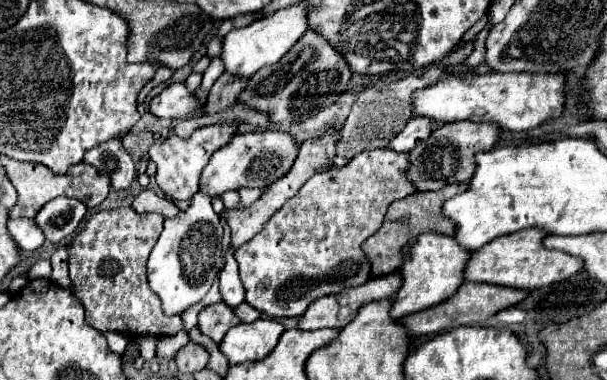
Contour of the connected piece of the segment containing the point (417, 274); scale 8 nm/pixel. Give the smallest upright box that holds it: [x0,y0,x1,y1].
[391,233,471,319]

